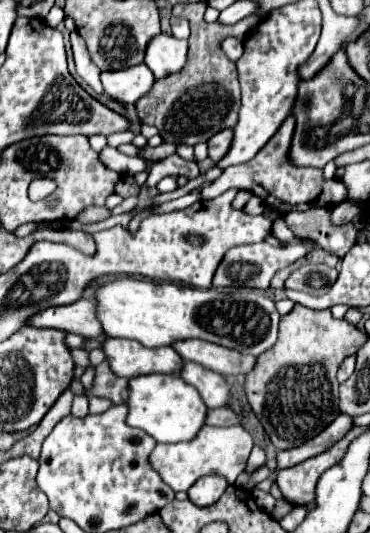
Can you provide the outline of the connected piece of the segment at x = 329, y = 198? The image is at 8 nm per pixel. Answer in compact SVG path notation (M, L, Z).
M288 117L288 121L284 121L284 125L280 125L280 129L276 131L276 137L272 137L264 145L264 149L260 149L260 153L256 153L256 157L248 161L248 165L232 165L224 169L214 183L202 187L200 191L202 199L214 199L222 195L226 189L236 187L236 189L250 191L252 195L258 195L266 205L276 207L280 215L286 215L294 209L306 211L312 207L332 207L342 203L346 199L346 187L342 181L338 179L324 181L320 169L296 169L288 161L286 153L292 141L292 133L294 133L294 117Z

